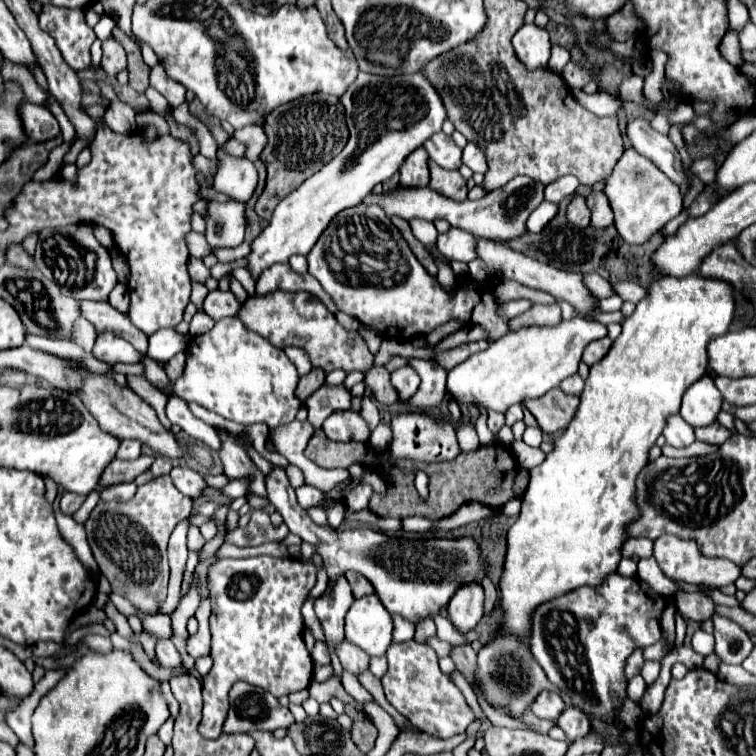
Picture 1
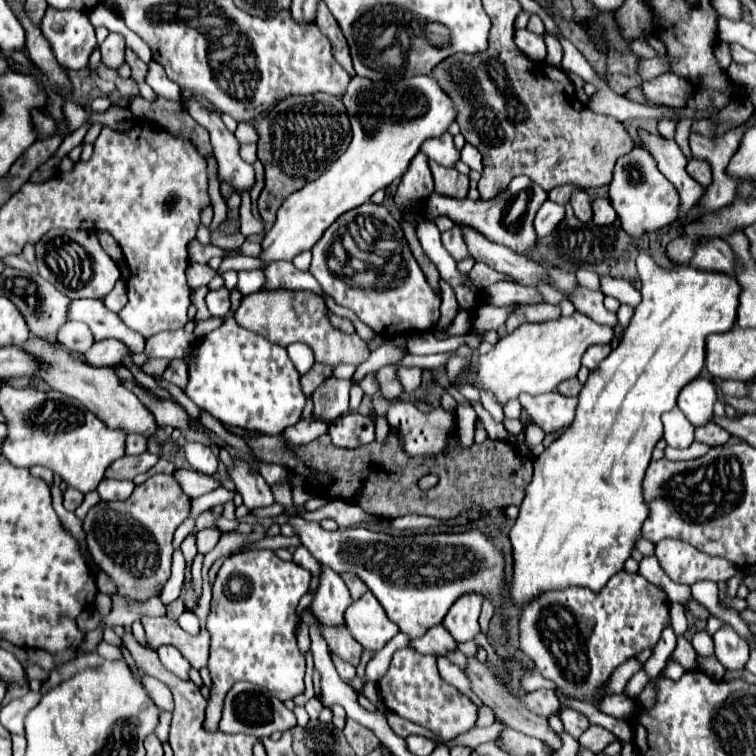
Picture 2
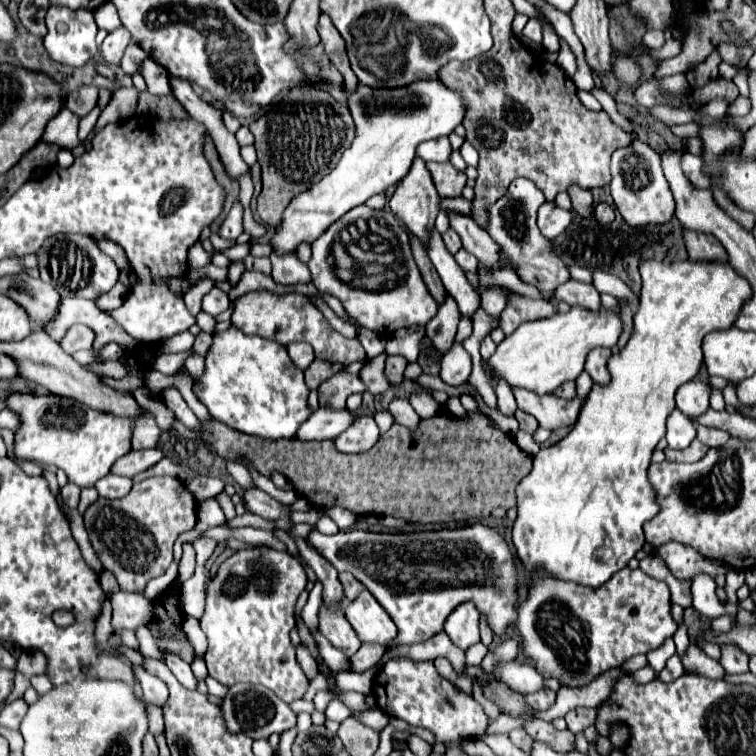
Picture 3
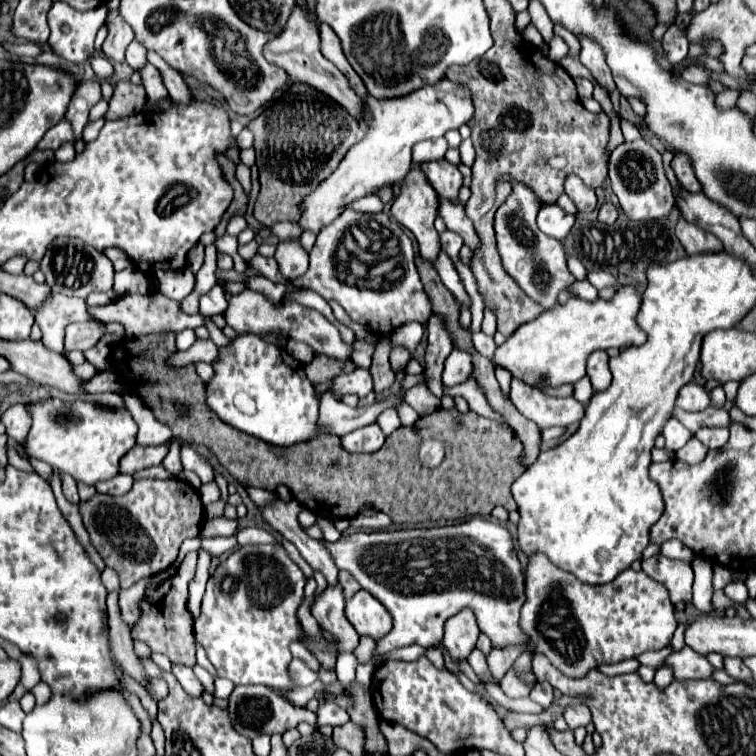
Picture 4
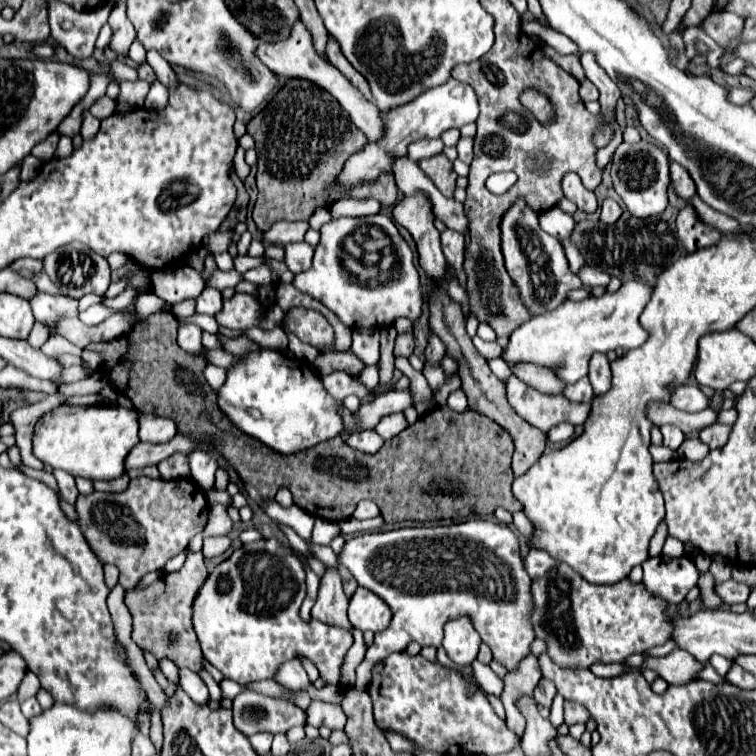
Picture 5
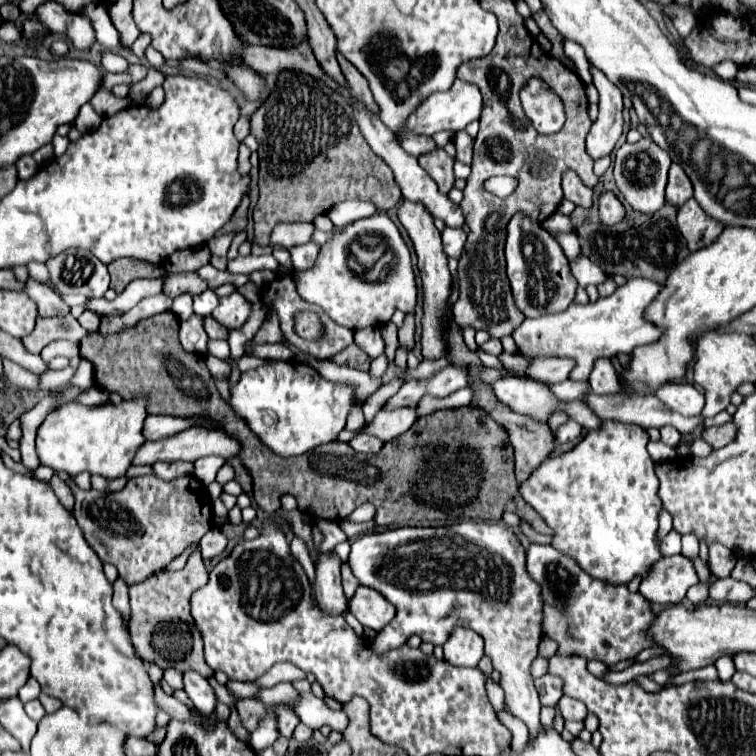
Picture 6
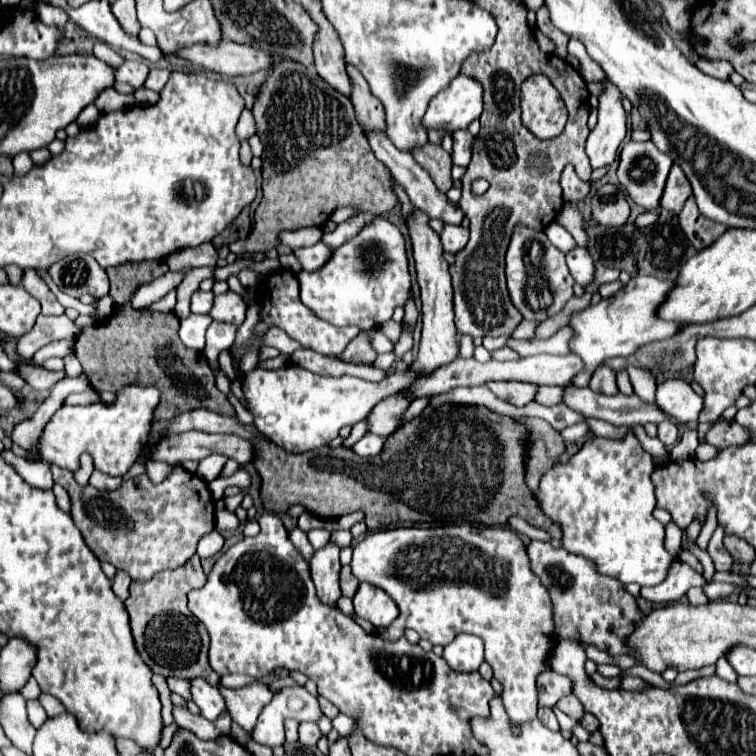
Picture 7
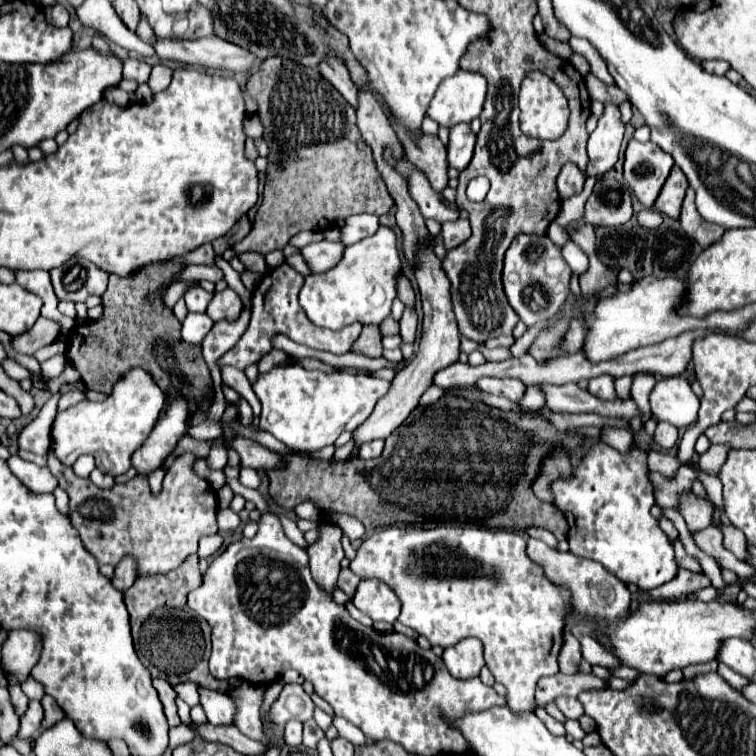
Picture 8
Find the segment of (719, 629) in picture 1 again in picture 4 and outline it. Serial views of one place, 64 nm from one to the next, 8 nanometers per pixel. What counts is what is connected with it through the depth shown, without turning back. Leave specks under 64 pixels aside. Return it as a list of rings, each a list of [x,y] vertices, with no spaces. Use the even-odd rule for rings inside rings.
[[[726,656],[726,658],[724,658],[724,670],[726,670],[732,678],[736,678],[736,680],[742,680],[742,682],[748,682],[748,680],[750,680],[750,672],[748,672],[748,668],[744,666],[742,658]]]

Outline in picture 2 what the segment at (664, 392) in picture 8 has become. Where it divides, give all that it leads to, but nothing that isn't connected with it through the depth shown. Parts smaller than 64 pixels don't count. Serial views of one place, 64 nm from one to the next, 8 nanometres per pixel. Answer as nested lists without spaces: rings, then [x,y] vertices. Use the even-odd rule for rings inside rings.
[[[696,378],[682,388],[678,396],[678,408],[684,412],[690,424],[704,426],[714,416],[714,404],[718,400],[712,380]]]

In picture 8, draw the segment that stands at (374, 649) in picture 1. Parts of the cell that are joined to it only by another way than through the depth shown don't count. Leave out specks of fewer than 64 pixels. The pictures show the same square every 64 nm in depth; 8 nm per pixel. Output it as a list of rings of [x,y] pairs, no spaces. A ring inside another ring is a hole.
[[[362,580],[352,602],[374,622],[394,624],[400,616],[400,602],[396,600],[396,594],[380,580]]]

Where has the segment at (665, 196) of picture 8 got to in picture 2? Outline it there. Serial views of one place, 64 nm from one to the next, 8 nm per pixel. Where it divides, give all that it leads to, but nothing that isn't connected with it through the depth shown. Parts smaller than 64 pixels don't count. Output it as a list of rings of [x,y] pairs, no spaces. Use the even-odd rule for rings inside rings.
[[[690,160],[688,162],[688,166],[686,166],[686,172],[698,182],[698,184],[702,184],[704,188],[712,182],[712,168],[710,168],[710,164],[706,162],[706,160]]]

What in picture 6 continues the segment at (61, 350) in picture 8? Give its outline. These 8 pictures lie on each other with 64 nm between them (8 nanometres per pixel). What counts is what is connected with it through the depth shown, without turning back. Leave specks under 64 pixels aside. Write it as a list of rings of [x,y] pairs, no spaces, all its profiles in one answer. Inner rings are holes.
[[[54,341],[45,346],[40,355],[46,362],[58,356],[76,357],[79,356],[79,345],[70,341]]]

